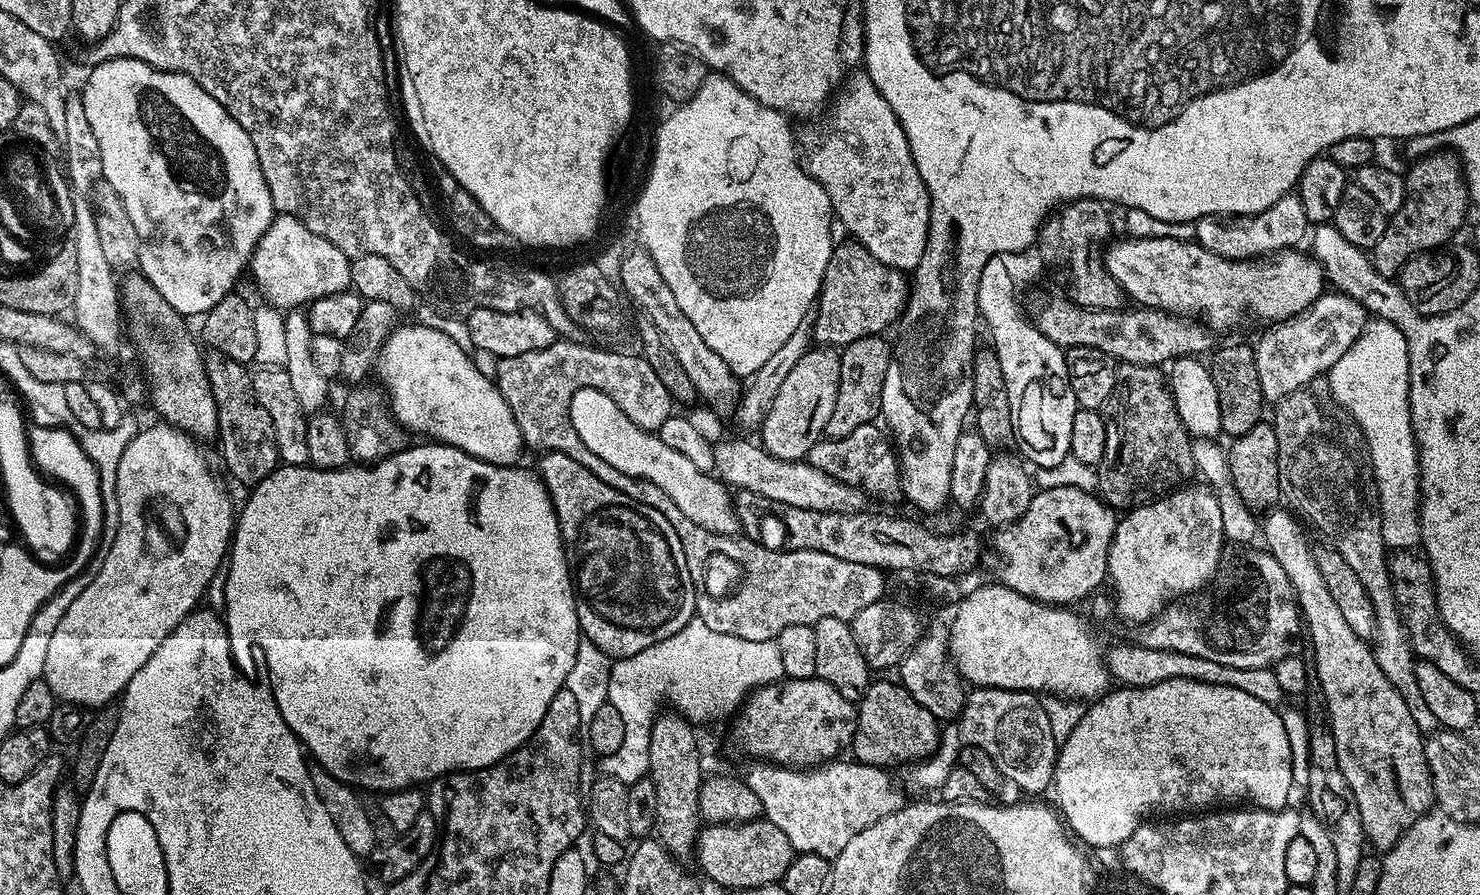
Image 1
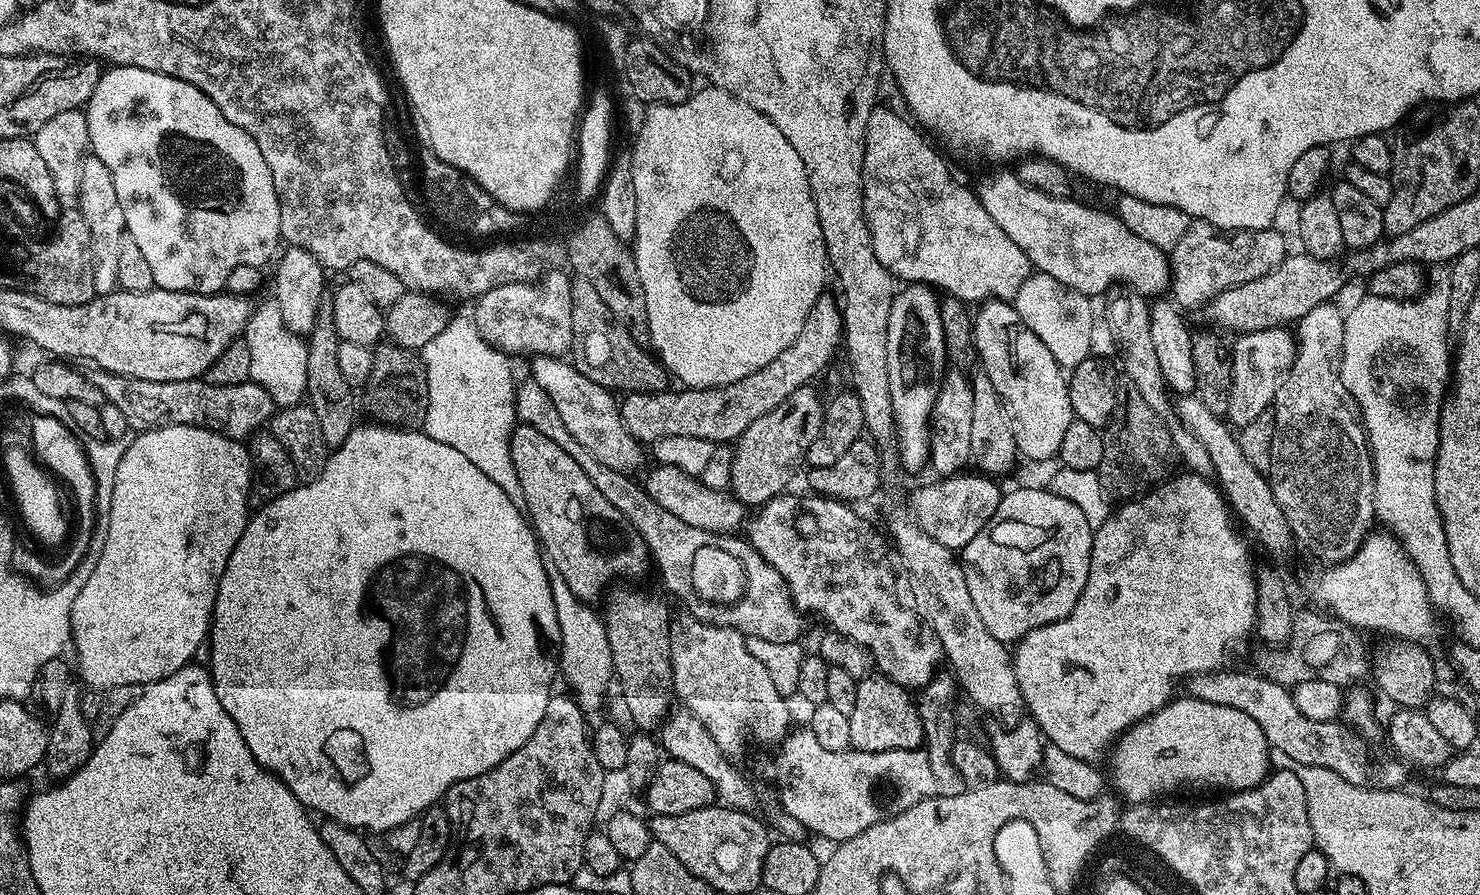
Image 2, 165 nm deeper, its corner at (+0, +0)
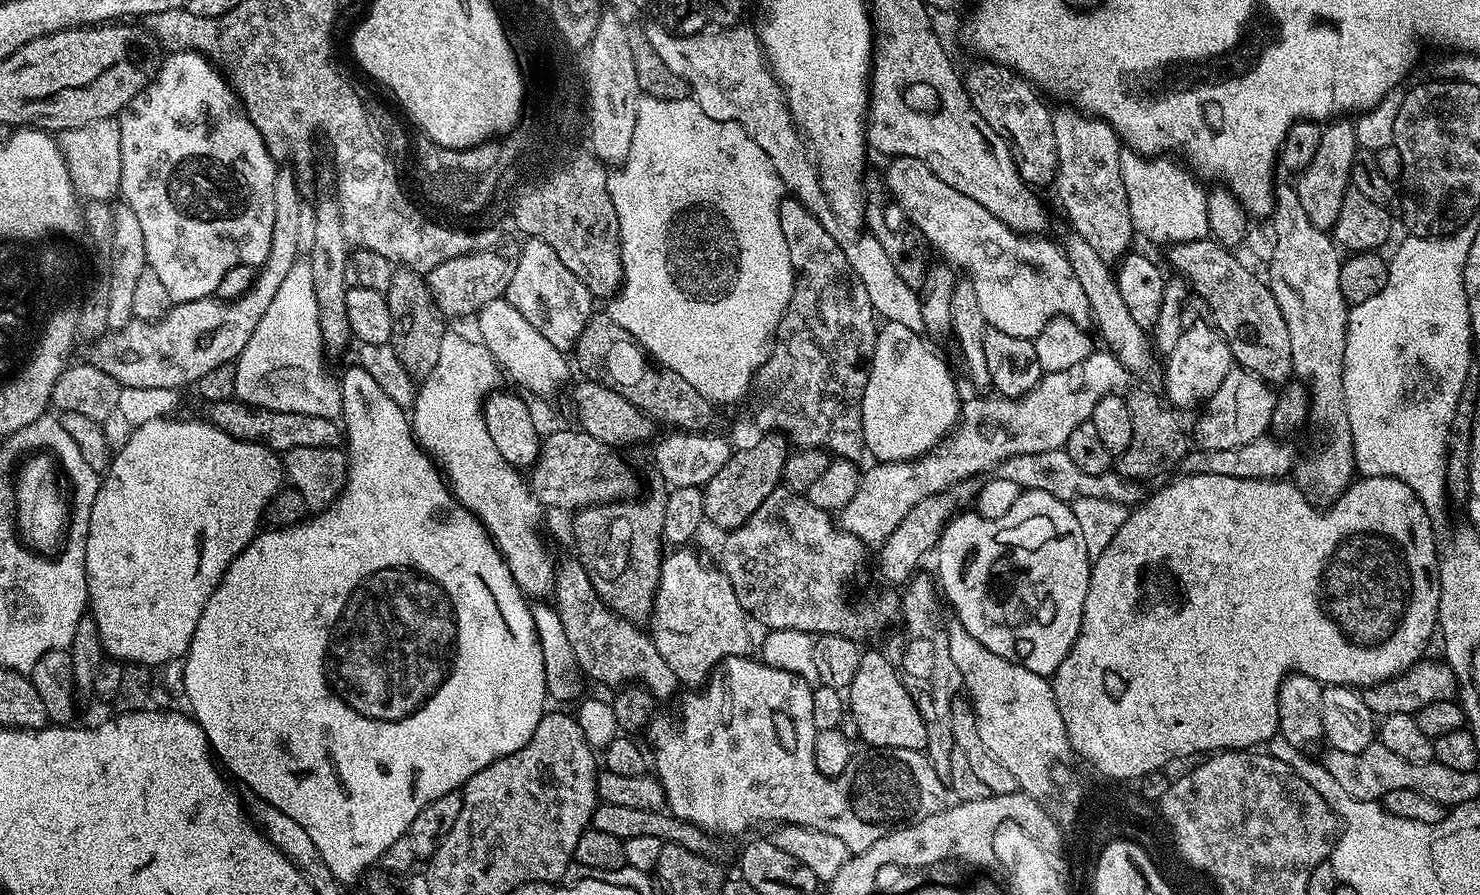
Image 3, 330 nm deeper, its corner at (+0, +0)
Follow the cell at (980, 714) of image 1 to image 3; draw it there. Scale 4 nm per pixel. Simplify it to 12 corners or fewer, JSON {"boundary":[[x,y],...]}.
{"boundary":[[731,656],[646,729],[667,811],[865,852],[927,818],[924,752],[814,762],[813,685]]}

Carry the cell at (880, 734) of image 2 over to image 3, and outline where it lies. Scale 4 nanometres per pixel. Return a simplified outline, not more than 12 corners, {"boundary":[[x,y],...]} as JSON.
{"boundary":[[865,651],[846,689],[860,740],[924,752],[897,665]]}

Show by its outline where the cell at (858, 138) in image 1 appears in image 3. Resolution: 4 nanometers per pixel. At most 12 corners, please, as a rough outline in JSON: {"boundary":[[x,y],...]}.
{"boundary":[[918,158],[882,179],[968,271],[988,328],[1035,341],[1087,325],[1067,256],[1013,232]]}

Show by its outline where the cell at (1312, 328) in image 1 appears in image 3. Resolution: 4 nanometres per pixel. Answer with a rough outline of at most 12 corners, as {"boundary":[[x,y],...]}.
{"boundary":[[1234,366],[1196,420],[1203,450],[1269,431],[1271,385]]}

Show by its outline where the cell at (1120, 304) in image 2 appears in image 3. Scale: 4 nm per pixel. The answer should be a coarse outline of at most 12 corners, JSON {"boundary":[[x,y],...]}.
{"boundary":[[1072,106],[1052,114],[1056,196],[1112,266],[1134,237],[1122,141]]}

